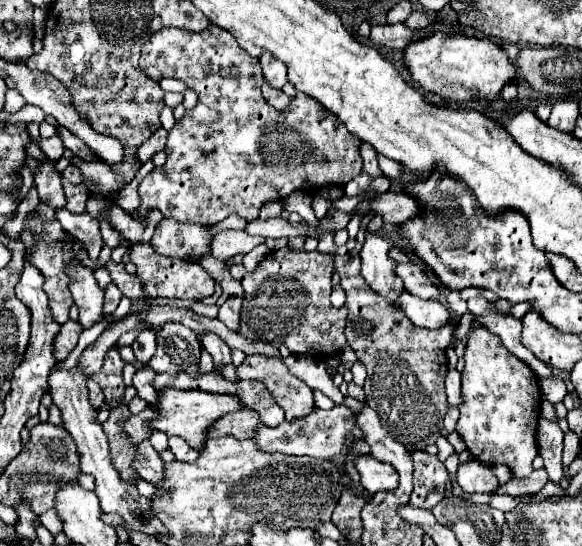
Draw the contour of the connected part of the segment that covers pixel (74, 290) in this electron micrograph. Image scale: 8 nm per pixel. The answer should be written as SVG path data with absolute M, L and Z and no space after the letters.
M68 265L70 293L80 309L80 325L84 329L100 323L104 319L104 291L94 279L94 271L82 265Z

